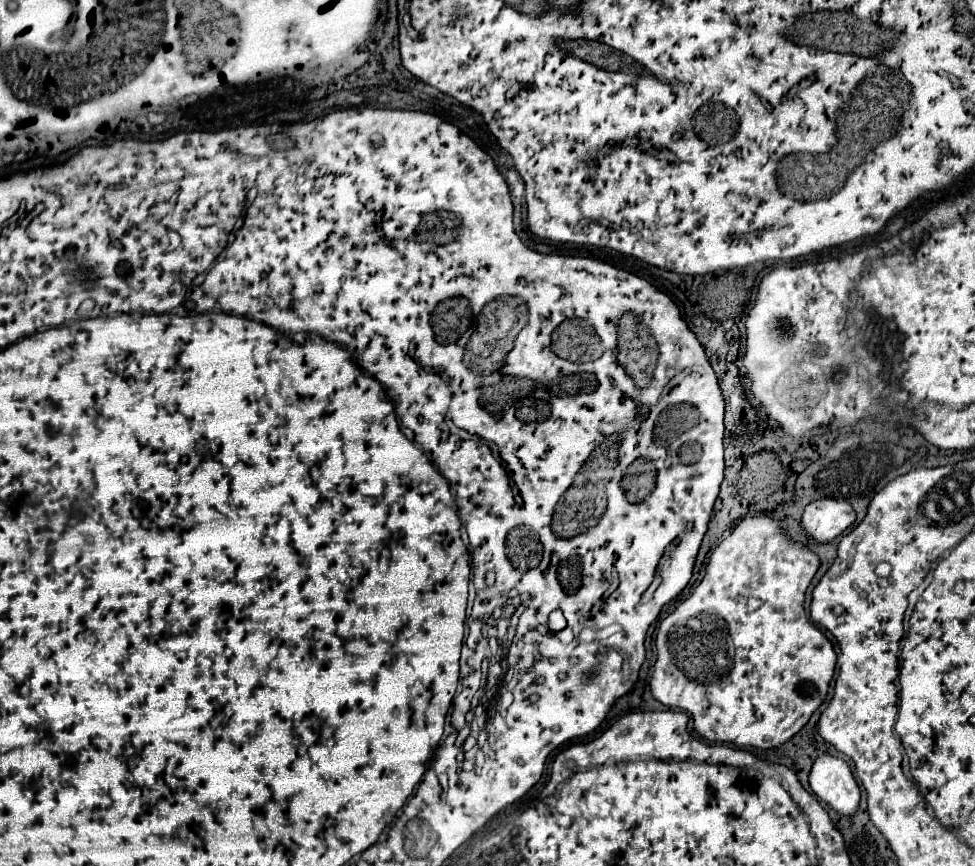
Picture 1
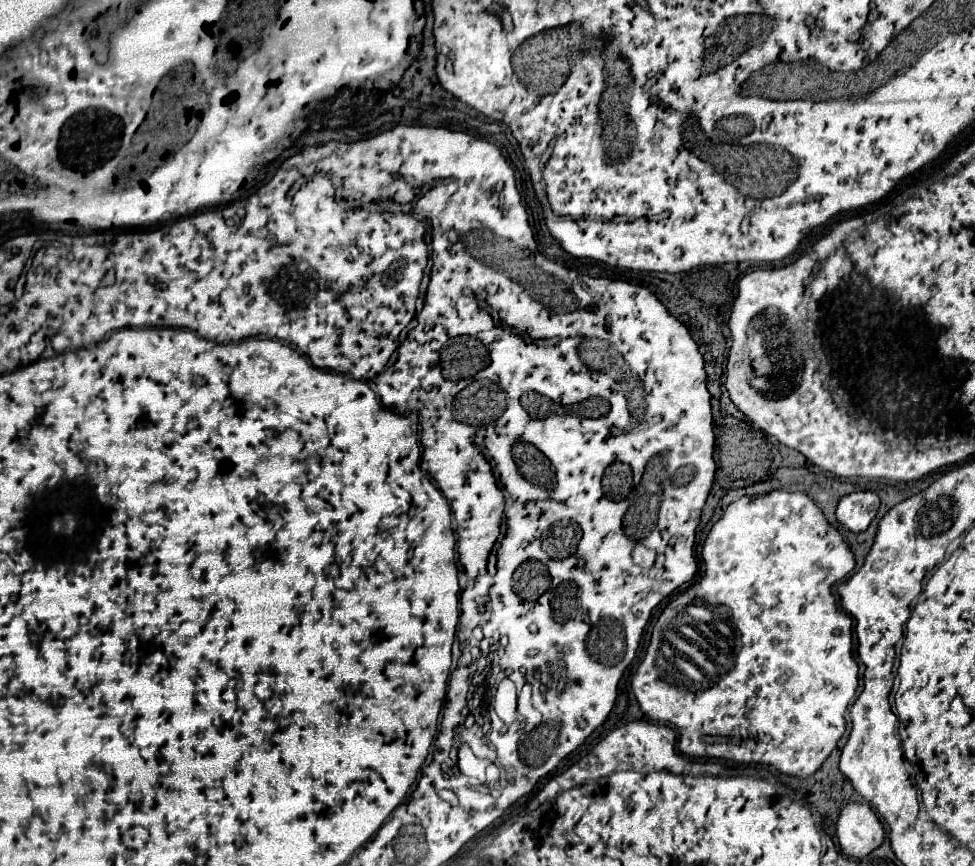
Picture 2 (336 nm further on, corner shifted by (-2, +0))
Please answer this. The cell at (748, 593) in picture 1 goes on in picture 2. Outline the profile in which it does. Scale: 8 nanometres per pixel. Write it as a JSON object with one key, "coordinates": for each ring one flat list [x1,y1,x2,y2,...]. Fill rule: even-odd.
{"coordinates":[[772,490,768,494,758,494,758,496,742,496,736,502,728,504,722,518,710,528,708,538,702,546,702,560,704,560,704,578,698,584,698,588,688,590,686,594,678,596,672,600,660,614,650,646,646,650,644,660,638,664,636,674,632,676,632,692,642,708,642,712,654,720,668,724,676,728,678,732,678,750,682,756,688,758,716,758,716,760,726,760,726,762,738,762,738,764,766,764,778,770,780,774,786,776,796,776,796,778,810,778,820,766,826,762,830,752,836,748,838,740,842,738,846,730,846,710,856,696,858,688,858,664,852,656,852,620,848,614,842,614,836,604,836,594,834,586,852,572,856,566,854,554,848,546,848,542,842,538,842,534,826,520,822,510,814,504,810,496,804,492,784,492,784,490],[694,600,700,600,706,606,710,618,706,624,696,624,696,636,684,636,676,622,678,614,686,610]]}

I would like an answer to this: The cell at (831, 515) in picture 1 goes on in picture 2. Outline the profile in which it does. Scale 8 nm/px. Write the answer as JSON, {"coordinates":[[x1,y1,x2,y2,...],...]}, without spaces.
{"coordinates":[[852,492,840,500,836,518,844,528,852,532,864,532,876,518,878,506,880,498,876,492]]}

